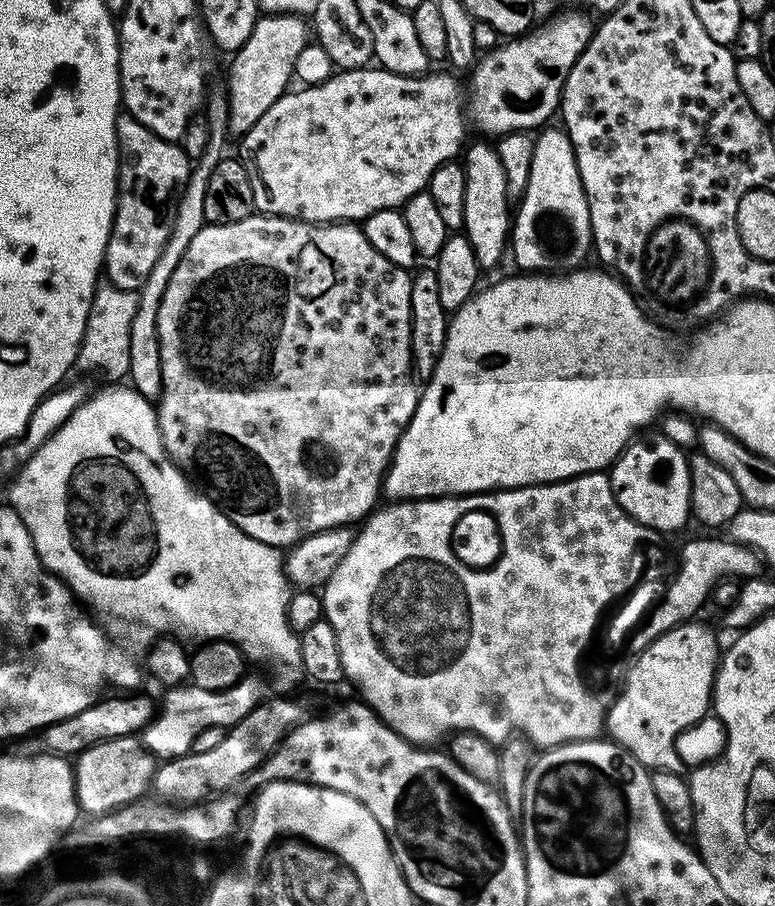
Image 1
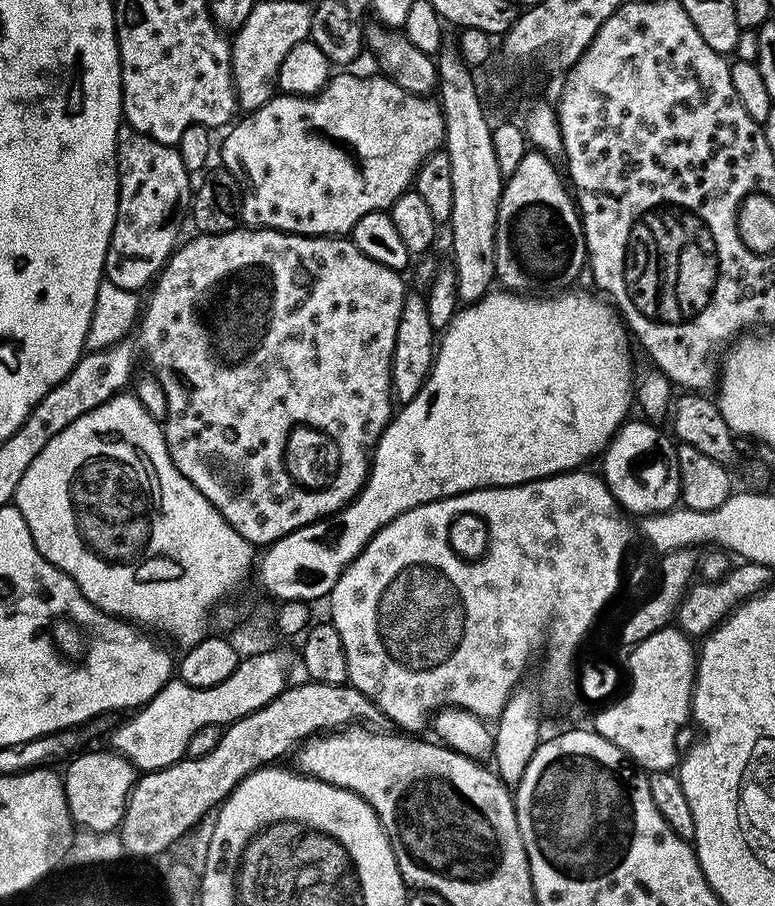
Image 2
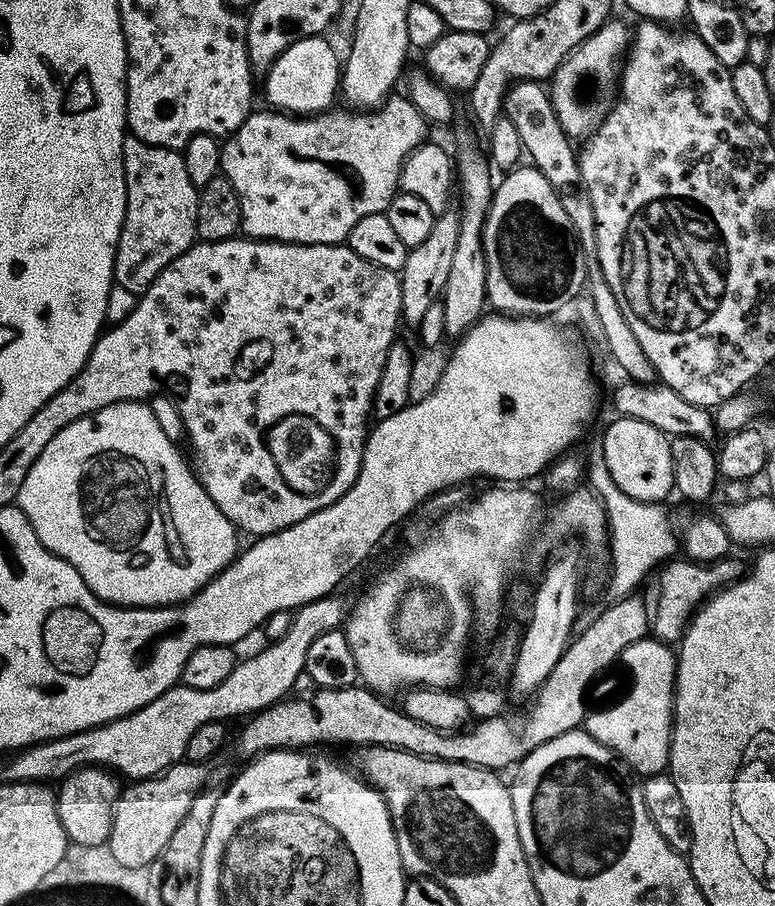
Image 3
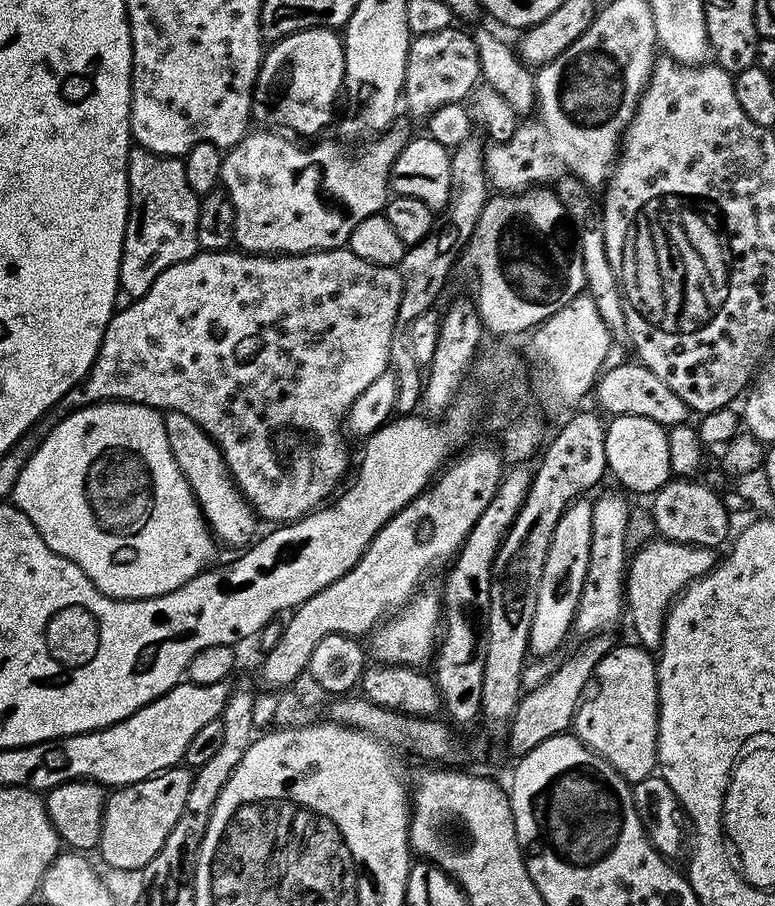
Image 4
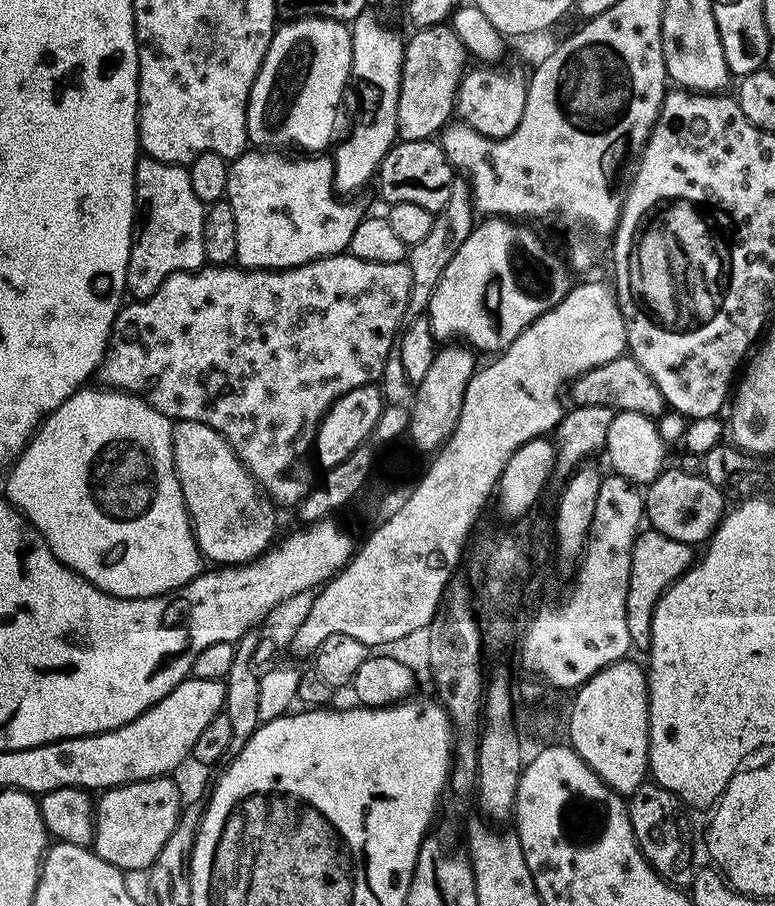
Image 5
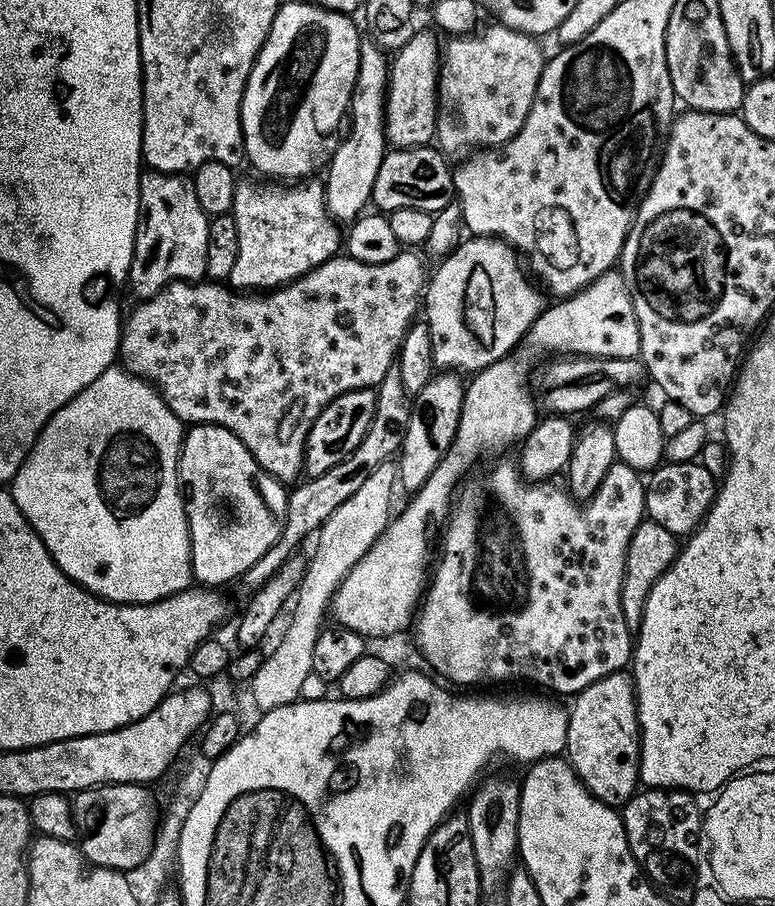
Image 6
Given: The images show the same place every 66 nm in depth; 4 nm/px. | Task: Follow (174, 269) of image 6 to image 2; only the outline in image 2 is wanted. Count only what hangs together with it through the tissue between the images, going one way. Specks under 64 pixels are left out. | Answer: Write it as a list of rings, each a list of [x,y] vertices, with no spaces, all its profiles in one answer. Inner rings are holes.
[[[121,126],[118,130],[118,138],[116,139],[116,169],[118,170],[118,178],[120,179],[120,189],[118,190],[118,210],[116,211],[116,221],[114,222],[114,230],[112,231],[112,237],[108,243],[108,249],[106,250],[106,258],[104,259],[104,274],[106,280],[113,283],[114,286],[121,287],[123,290],[139,293],[140,288],[147,289],[149,285],[155,281],[159,276],[161,268],[168,262],[168,257],[176,251],[178,247],[178,239],[176,235],[180,232],[180,211],[185,211],[186,205],[190,200],[190,184],[188,188],[188,180],[190,180],[190,173],[186,170],[186,166],[182,166],[182,158],[180,157],[179,147],[163,144],[158,142],[154,138],[150,138],[146,134],[142,134],[138,130],[127,126]]]

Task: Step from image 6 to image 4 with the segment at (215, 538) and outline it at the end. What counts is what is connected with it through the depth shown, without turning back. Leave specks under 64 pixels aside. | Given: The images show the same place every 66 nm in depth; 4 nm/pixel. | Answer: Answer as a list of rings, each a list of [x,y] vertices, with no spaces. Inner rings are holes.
[[[167,411],[163,417],[171,453],[191,486],[213,535],[222,544],[224,542],[230,546],[238,546],[237,548],[247,547],[257,537],[260,522],[232,477],[228,475],[220,448],[192,418],[187,418],[181,411]]]

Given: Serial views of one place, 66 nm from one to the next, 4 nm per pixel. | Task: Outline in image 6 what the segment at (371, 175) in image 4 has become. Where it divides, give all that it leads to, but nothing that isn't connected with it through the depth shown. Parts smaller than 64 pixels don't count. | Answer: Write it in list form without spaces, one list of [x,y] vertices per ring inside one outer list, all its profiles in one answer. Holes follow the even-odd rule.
[[[308,178],[295,186],[285,186],[280,182],[264,183],[268,184],[241,179],[234,190],[230,214],[234,222],[238,222],[238,262],[234,262],[234,270],[230,270],[227,283],[237,290],[281,288],[283,284],[289,284],[322,266],[342,248],[342,228],[328,212],[324,201],[325,185],[319,179]]]

